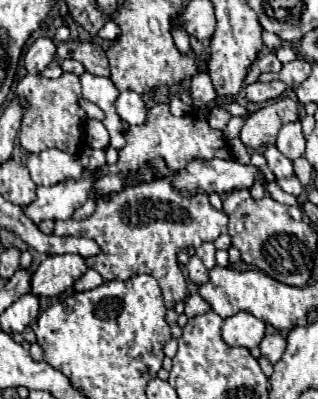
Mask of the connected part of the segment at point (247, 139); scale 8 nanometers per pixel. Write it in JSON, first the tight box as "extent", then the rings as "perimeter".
{"extent":[240,97,298,149],"perimeter":[[[290,97],[270,101],[246,119],[240,131],[240,141],[250,149],[260,149],[262,145],[274,145],[280,127],[296,119],[298,119],[296,101],[292,101]]]}

